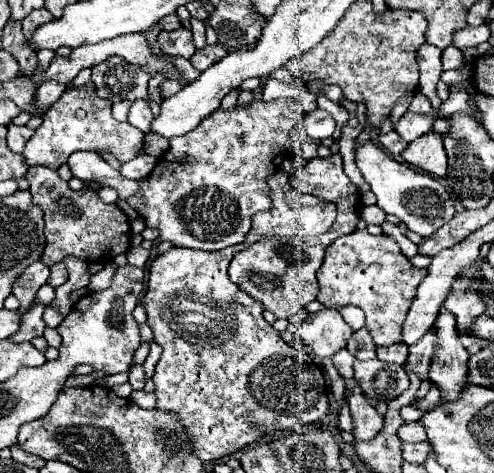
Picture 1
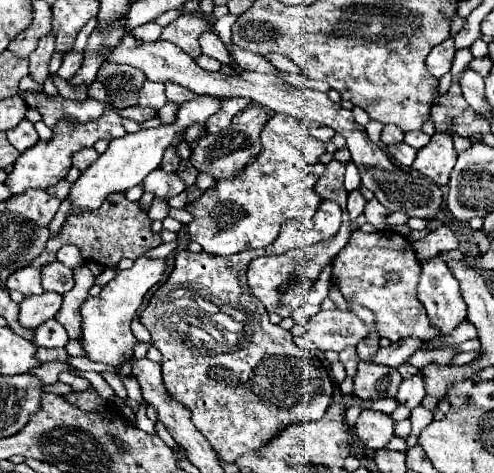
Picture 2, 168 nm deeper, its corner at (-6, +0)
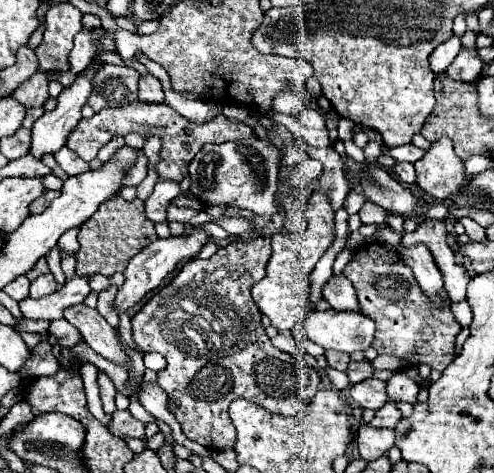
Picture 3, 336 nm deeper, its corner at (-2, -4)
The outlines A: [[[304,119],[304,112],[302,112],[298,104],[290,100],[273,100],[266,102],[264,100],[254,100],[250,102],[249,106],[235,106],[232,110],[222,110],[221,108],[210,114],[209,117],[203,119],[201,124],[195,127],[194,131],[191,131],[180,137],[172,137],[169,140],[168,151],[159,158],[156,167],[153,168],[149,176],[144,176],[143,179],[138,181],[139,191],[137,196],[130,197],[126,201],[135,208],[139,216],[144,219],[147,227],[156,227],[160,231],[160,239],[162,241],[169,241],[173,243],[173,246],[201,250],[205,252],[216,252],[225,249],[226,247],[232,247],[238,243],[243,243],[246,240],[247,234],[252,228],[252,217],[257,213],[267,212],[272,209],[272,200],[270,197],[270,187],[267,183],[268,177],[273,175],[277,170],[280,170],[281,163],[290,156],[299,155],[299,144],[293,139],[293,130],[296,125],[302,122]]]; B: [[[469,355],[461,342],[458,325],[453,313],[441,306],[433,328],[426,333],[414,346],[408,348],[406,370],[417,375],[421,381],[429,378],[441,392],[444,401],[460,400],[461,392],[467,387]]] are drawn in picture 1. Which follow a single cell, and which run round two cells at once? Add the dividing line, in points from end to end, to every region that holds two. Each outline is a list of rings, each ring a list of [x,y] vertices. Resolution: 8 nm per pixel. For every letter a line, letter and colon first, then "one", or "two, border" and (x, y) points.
A: one
B: two, border (433, 327), (436, 339), (428, 364), (428, 377)

